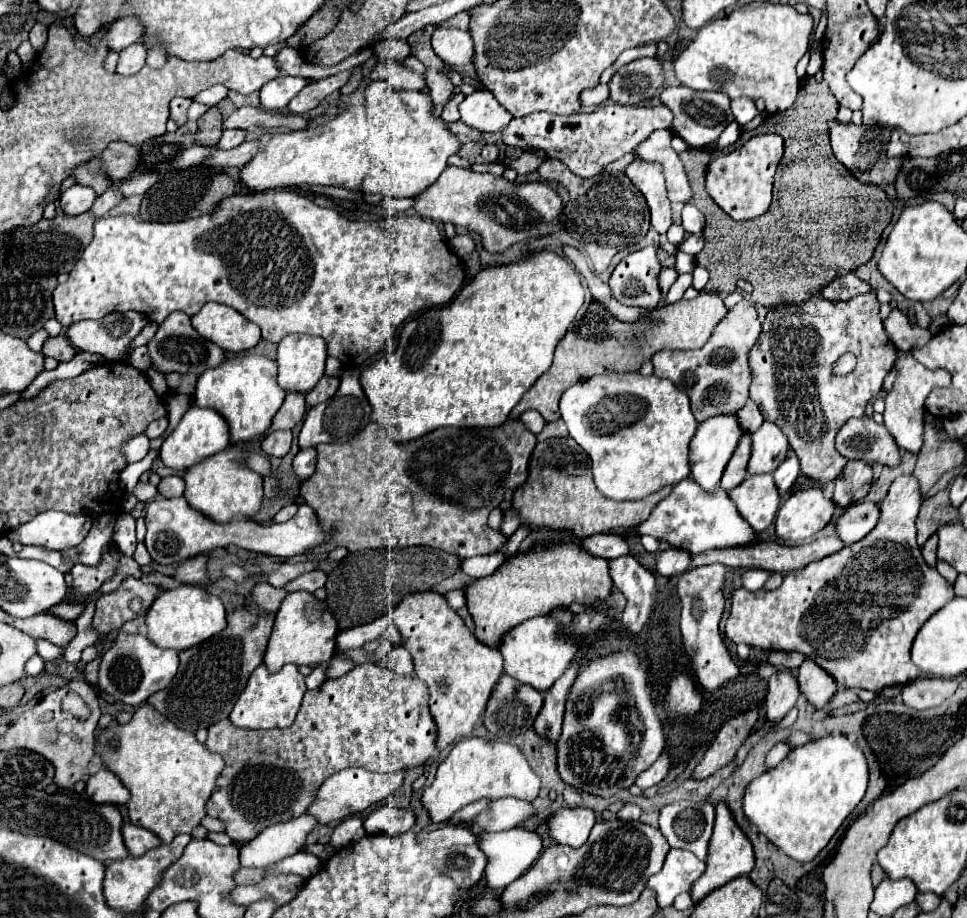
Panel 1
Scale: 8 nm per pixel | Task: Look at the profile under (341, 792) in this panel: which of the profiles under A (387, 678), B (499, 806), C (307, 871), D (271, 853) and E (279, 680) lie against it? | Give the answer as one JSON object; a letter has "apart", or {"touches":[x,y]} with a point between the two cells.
{"A":{"touches":[348,768]},"B":"apart","C":"apart","D":{"touches":[313,818]},"E":"apart"}

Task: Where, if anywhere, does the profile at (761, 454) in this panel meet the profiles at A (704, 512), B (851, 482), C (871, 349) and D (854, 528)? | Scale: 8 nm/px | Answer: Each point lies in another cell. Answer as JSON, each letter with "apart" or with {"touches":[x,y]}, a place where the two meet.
{"A":"apart","B":"apart","C":{"touches":[781,432]},"D":"apart"}

